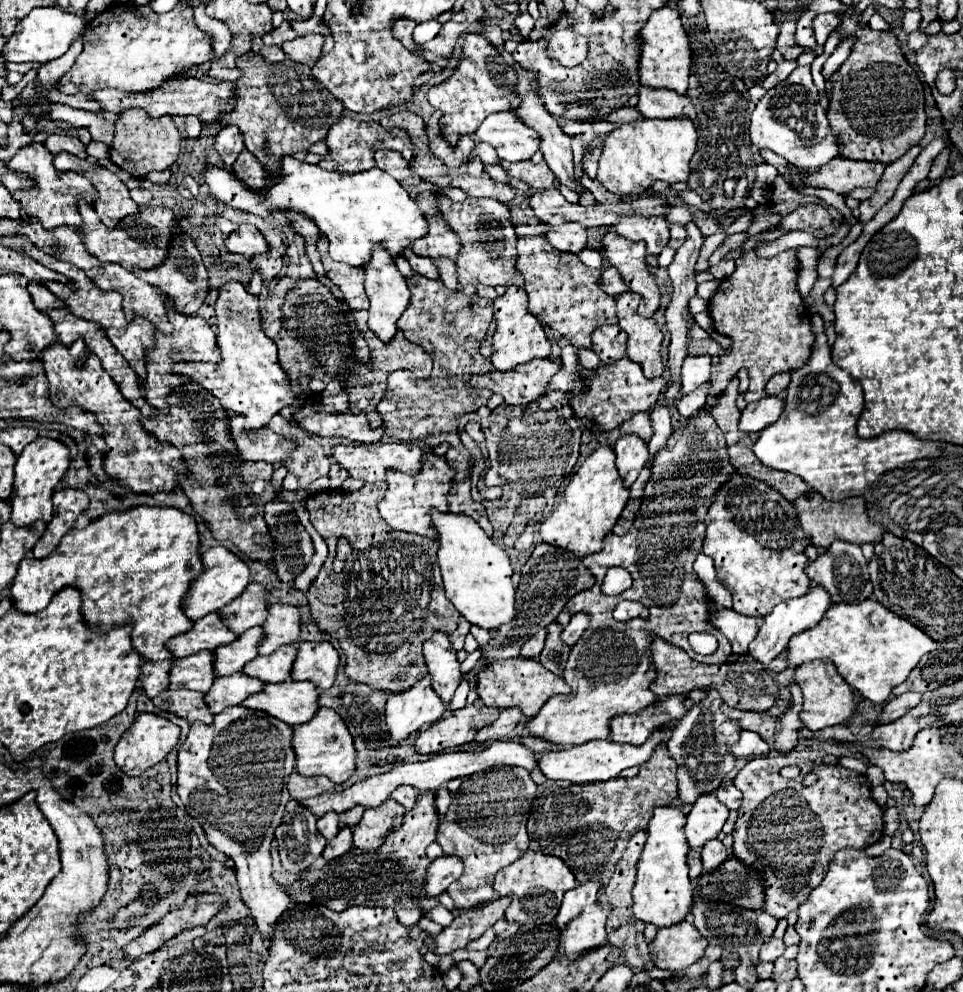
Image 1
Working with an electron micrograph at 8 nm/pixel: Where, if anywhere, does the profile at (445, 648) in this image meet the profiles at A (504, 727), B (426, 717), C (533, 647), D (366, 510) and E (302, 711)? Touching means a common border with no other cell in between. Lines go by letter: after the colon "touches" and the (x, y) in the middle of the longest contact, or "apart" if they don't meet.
A: apart
B: touches (434, 690)
C: apart
D: touches (425, 641)
E: apart

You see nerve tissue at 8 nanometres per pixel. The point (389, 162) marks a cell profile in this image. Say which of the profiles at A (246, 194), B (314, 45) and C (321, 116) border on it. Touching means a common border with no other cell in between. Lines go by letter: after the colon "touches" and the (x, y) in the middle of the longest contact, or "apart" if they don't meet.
A: touches (389, 174)
B: apart
C: apart

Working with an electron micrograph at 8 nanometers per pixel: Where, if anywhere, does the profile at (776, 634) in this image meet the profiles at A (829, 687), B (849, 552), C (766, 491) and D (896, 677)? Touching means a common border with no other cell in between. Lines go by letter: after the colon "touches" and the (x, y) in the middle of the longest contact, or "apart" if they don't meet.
A: apart
B: touches (825, 589)
C: touches (786, 599)
D: touches (808, 627)

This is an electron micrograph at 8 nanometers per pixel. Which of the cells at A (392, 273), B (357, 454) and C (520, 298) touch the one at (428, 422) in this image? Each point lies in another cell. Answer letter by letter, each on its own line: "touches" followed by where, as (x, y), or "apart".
A: touches (407, 305)
B: touches (403, 441)
C: touches (492, 308)

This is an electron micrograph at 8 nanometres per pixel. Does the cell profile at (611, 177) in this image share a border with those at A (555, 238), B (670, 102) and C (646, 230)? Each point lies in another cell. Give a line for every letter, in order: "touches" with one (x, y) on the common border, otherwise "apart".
A: apart
B: touches (669, 117)
C: apart

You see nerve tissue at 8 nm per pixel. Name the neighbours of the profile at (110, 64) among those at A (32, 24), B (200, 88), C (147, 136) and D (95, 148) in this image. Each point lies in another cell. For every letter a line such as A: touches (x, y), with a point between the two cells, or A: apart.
A: touches (84, 28)
B: touches (137, 91)
C: apart
D: apart

